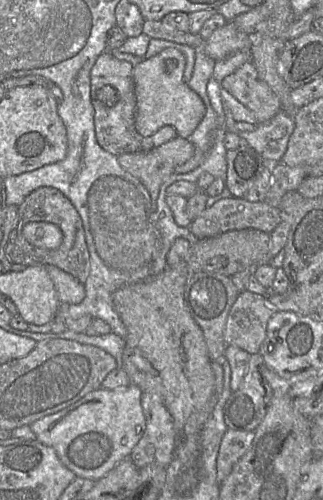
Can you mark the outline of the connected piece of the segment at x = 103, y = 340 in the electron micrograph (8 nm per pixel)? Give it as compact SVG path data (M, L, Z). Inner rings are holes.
M69 329L61 333L34 333L28 330L21 330L21 334L16 334L22 337L31 338L37 342L48 340L48 339L66 339L76 341L85 345L93 345L95 347L101 348L107 353L109 353L116 360L117 366L122 367L122 354L125 347L124 338L110 332L104 335L98 336L88 336L84 332L76 333L70 331Z

